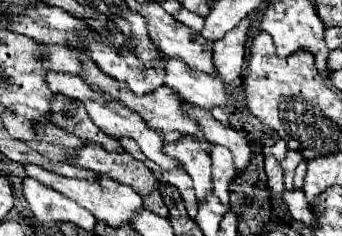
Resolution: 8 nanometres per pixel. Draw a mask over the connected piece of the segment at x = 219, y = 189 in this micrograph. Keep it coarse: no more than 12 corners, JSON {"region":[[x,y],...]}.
{"region":[[211,145],[213,193],[229,205],[229,185],[237,177],[231,153]]}

